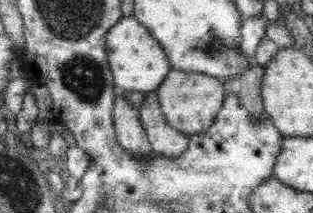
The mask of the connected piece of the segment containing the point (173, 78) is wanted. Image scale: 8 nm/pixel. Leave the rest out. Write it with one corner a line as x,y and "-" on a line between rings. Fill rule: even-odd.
173,67
156,92
162,103
163,114
170,125
192,136
201,134
214,125
219,111
226,103
226,88
223,84
223,81
211,77
211,74
186,72

